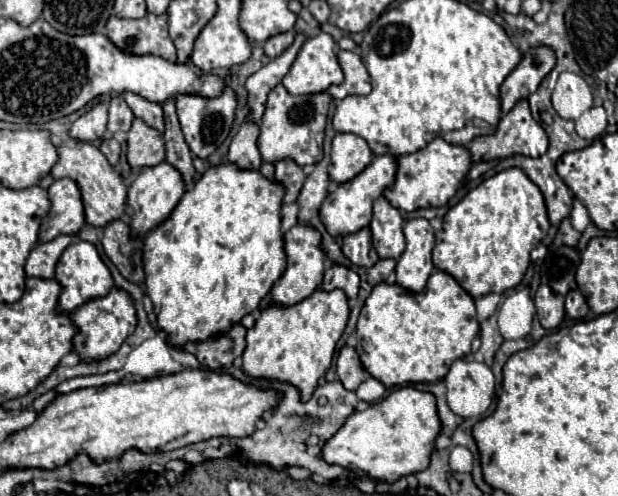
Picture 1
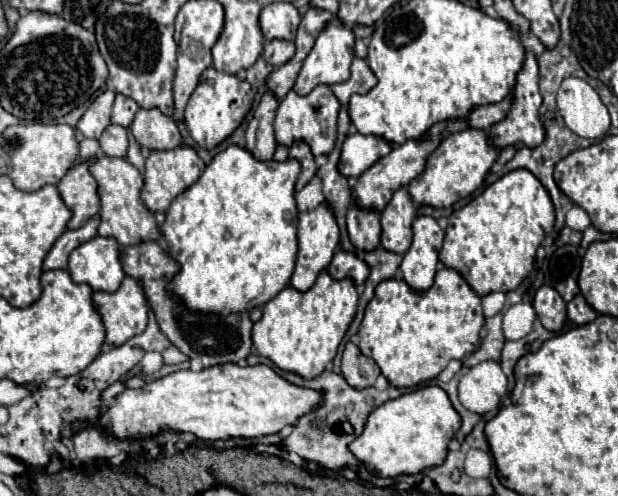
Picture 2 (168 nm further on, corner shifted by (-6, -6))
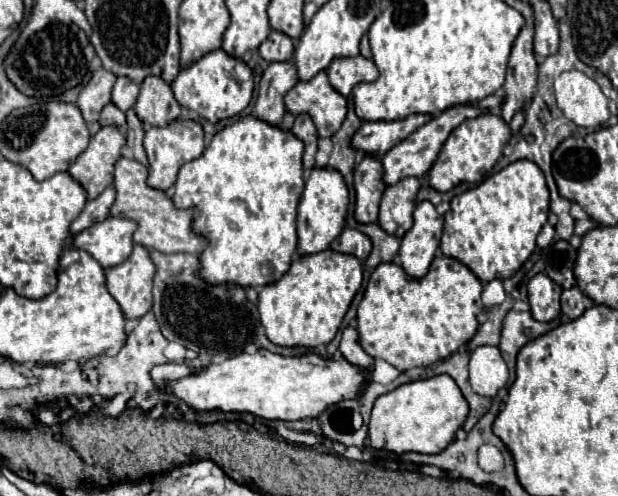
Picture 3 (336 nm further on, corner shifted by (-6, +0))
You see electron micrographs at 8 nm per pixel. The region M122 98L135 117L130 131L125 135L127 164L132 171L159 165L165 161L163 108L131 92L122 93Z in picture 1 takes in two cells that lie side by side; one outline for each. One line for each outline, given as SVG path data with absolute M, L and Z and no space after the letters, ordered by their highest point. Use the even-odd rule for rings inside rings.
M131 92L122 93L122 98L124 98L124 101L130 107L135 118L144 121L152 129L156 129L164 134L165 121L161 105L146 101L145 98Z
M134 118L130 131L125 135L128 145L127 164L132 171L154 167L165 161L163 133L152 129L144 121Z

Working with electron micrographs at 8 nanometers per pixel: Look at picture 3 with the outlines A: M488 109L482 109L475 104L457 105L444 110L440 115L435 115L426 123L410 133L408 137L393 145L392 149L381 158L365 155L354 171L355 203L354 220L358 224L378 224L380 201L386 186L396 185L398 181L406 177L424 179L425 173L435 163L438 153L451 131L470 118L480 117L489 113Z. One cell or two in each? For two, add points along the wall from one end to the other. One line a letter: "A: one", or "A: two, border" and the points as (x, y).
A: two, border (380, 158), (380, 181), (385, 186)

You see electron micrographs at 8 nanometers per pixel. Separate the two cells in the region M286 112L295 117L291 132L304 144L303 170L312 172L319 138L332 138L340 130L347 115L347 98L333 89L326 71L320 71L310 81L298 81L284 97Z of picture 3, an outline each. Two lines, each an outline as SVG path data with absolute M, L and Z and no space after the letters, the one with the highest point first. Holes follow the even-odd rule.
M320 71L310 81L298 81L284 97L286 112L293 117L305 114L311 117L319 138L332 138L340 130L342 122L347 115L347 98L333 89L326 71Z
M305 114L299 115L295 117L291 132L297 139L302 141L302 144L304 144L304 172L312 172L312 169L315 168L315 155L317 153L317 144L319 140L314 122L311 117L305 116Z

